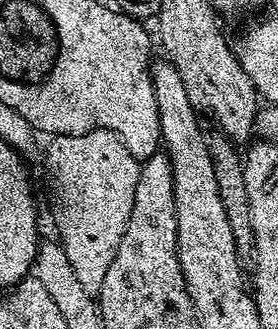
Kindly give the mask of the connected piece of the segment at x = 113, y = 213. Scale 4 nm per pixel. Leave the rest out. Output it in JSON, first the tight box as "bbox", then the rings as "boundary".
{"bbox":[46,129,140,295],"boundary":[[[107,129],[88,131],[84,135],[54,137],[51,142],[46,149],[46,173],[50,176],[50,189],[54,192],[57,236],[68,255],[68,263],[72,263],[72,271],[76,271],[76,279],[80,279],[84,291],[96,295],[102,289],[104,275],[108,275],[108,267],[112,267],[112,259],[116,259],[116,251],[120,251],[120,239],[124,239],[124,231],[132,215],[140,162],[130,154],[128,147],[124,147],[121,139]]]}

